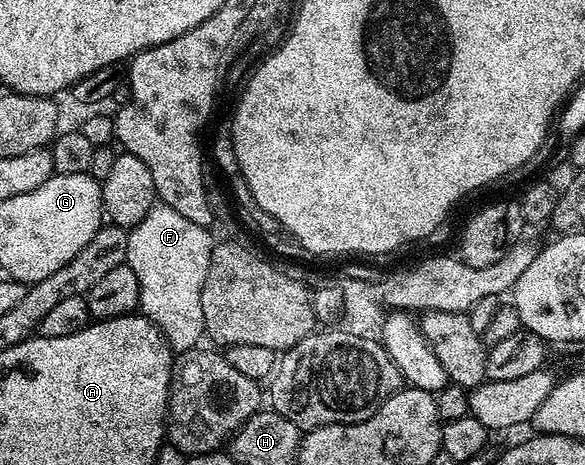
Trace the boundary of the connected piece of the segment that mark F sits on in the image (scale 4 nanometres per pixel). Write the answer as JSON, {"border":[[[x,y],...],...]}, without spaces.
{"border":[[[157,202],[142,222],[128,231],[126,263],[137,277],[140,313],[162,330],[176,353],[198,347],[205,336],[200,294],[215,245],[207,231],[204,225],[191,222],[162,202]]]}

